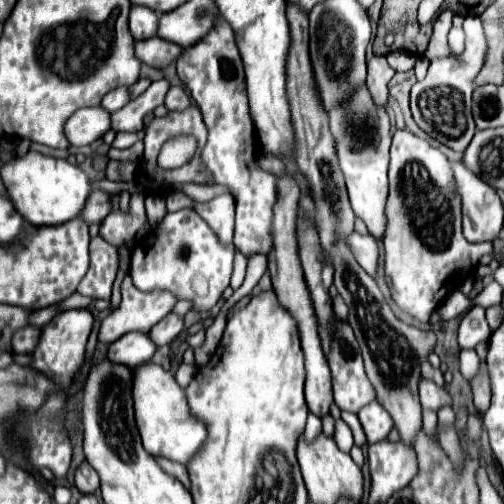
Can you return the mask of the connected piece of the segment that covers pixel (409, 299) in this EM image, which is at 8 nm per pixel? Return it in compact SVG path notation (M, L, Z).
M395 130L391 144L391 164L389 164L389 200L387 200L387 232L383 238L385 246L385 276L391 286L393 300L401 310L417 318L419 322L429 322L431 312L443 302L455 288L463 284L465 278L473 274L479 266L481 256L493 254L491 242L471 244L461 232L461 200L455 188L455 176L451 172L451 162L443 152L433 148L427 140L407 132Z

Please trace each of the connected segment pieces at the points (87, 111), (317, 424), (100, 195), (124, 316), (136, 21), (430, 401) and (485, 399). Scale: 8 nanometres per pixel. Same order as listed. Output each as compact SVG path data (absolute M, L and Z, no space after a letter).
M101 106L81 108L65 122L65 136L71 146L89 146L111 126L109 114Z
M309 412L304 430L305 440L308 443L311 443L316 438L315 432L321 431L322 431L322 423L320 418L317 418L317 416L315 416L313 413Z
M93 190L91 196L87 198L85 210L83 210L83 220L85 222L101 222L111 210L111 202L109 202L109 194L103 190Z
M127 276L121 286L123 300L117 310L101 320L97 340L111 344L127 332L149 332L161 318L165 318L177 298L169 292L139 292Z
M131 6L129 12L129 32L135 40L145 40L155 36L159 16L145 6Z
M427 378L419 380L419 398L421 398L423 408L429 408L429 410L439 410L443 404L451 404L447 390L437 388L435 382Z
M485 362L481 366L483 366L483 370L479 370L477 378L473 378L471 388L473 388L473 398L475 398L477 410L485 412L487 406L489 406L491 394L489 394L489 378L487 378L487 366L485 366Z

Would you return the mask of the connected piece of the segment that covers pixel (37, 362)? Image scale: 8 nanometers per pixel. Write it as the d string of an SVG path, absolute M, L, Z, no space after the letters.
M79 308L79 310L65 310L59 312L59 316L55 316L49 324L43 326L41 338L37 348L33 350L33 368L47 374L53 382L67 386L73 378L73 374L79 370L81 362L83 362L83 354L85 354L85 344L87 338L91 334L93 328L93 314L87 308Z

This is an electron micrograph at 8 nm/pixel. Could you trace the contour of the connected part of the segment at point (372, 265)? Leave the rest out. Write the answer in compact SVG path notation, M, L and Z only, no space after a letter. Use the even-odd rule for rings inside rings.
M353 232L349 238L347 238L351 250L353 250L353 256L355 260L361 264L361 268L369 274L369 276L375 276L377 274L377 260L379 260L379 248L377 248L377 240L367 234L367 236L361 236L357 232Z

